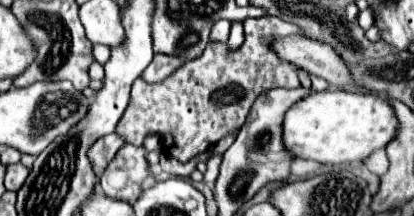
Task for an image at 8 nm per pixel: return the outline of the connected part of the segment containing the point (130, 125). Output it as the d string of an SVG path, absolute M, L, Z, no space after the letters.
M276 16L244 20L246 40L236 52L228 52L226 44L210 44L198 60L186 62L166 80L148 84L138 78L132 86L130 104L120 118L116 132L130 144L142 146L148 134L160 134L162 148L178 162L188 162L194 156L210 150L218 140L234 134L246 120L254 100L272 88L298 88L300 80L296 66L280 60L264 36L272 42L278 36L302 34L298 26Z

